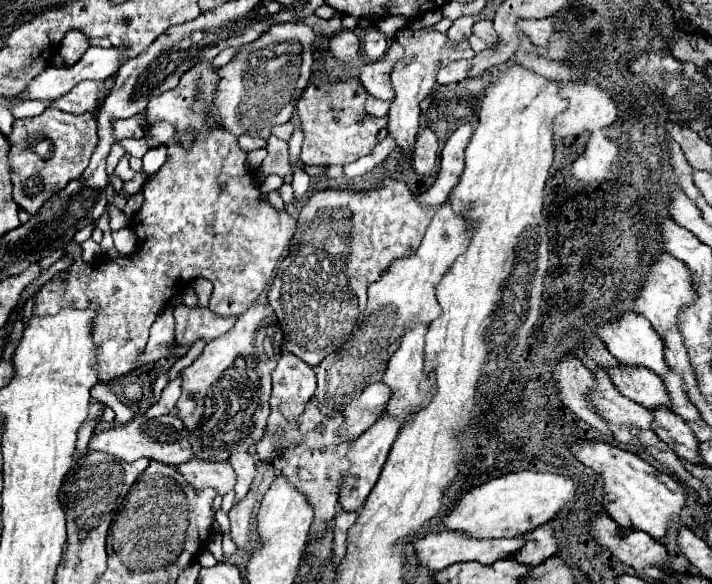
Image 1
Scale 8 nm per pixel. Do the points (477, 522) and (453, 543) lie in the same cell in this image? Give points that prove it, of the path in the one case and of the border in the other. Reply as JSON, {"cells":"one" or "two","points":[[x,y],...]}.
{"cells":"two","points":[[445,530],[466,534],[467,536],[481,540],[488,540],[491,538],[509,539],[522,537]]}

